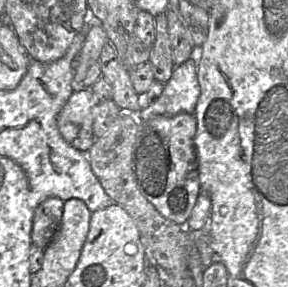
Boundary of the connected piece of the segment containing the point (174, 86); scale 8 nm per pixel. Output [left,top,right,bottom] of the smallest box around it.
[133,59,200,122]

